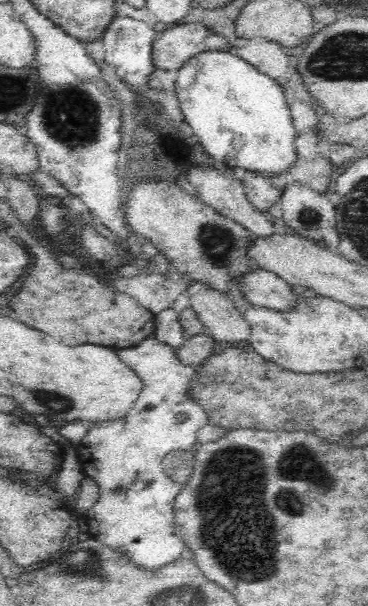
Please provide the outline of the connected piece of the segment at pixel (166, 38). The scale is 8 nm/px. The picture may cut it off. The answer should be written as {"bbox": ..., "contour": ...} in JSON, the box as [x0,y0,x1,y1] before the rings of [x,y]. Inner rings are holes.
{"bbox":[152,22,210,71],"contour":[[[202,22],[173,25],[154,39],[152,65],[166,71],[180,69],[190,57],[208,51],[204,39],[210,34]]]}

